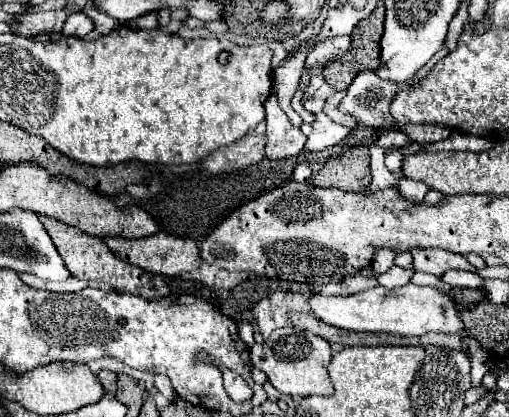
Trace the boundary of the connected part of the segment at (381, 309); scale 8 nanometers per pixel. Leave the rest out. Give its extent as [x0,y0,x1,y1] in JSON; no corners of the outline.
[308,284,490,386]

